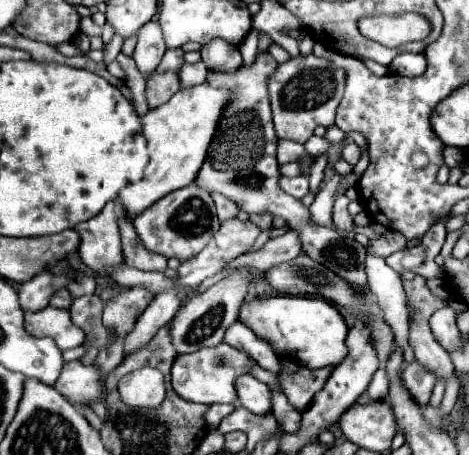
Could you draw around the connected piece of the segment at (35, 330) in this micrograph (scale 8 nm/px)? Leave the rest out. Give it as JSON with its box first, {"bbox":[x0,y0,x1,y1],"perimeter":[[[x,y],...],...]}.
{"bbox":[24,306,84,350],"perimeter":[[[46,306],[38,312],[24,312],[24,328],[32,336],[50,336],[60,350],[76,348],[84,344],[84,330],[72,324],[70,312]]]}

